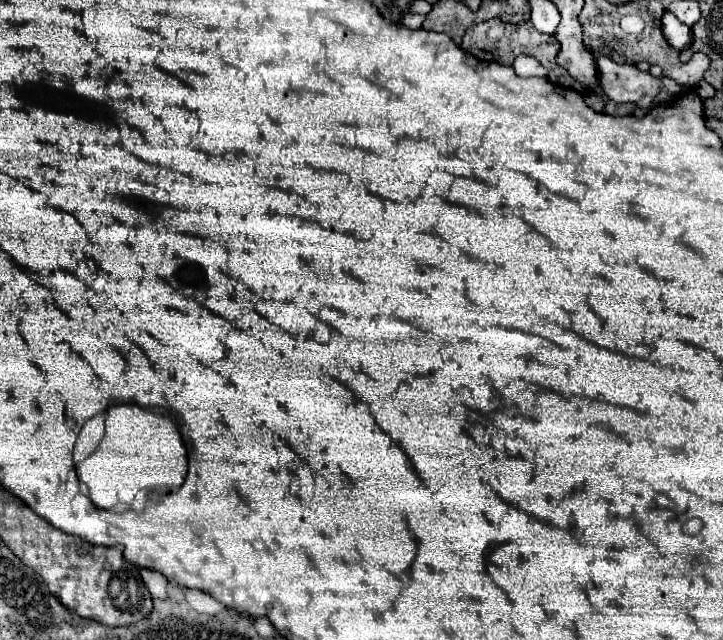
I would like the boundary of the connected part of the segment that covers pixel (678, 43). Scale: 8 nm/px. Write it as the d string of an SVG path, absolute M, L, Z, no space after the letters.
M664 12L662 16L662 32L668 40L668 44L676 50L684 50L688 48L688 44L692 42L692 32L686 24L682 24L672 12Z

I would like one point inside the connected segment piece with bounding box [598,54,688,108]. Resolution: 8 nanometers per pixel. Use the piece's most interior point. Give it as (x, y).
(621, 82)

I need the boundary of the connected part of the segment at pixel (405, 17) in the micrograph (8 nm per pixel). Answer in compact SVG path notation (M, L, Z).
M406 12L400 16L400 24L404 24L406 28L412 28L412 30L418 30L422 28L422 22L424 22L424 14L412 14L412 12Z

